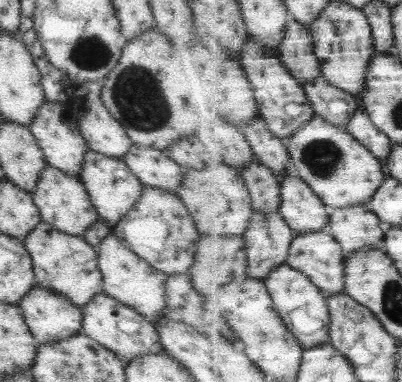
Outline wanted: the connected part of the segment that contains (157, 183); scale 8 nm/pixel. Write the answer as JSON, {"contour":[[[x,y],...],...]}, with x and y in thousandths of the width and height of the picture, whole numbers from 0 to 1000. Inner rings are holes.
{"contour":[[[331,377],[303,419],[356,487],[438,508],[453,479],[458,442],[413,393]]]}

